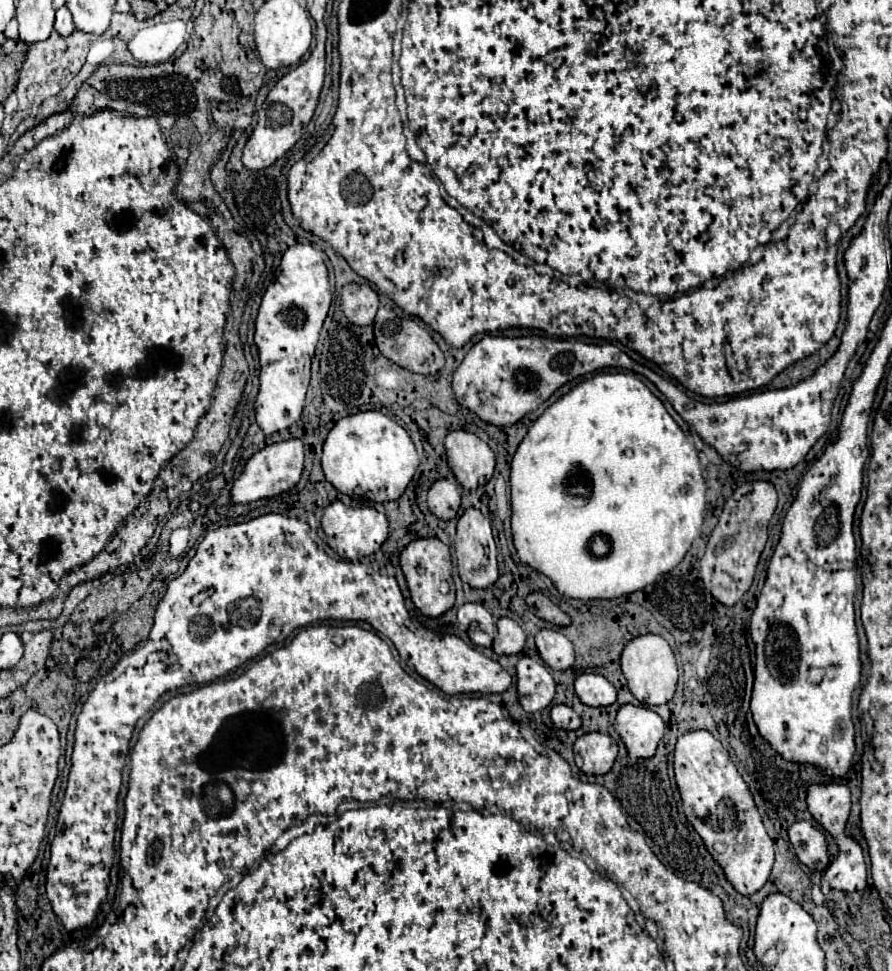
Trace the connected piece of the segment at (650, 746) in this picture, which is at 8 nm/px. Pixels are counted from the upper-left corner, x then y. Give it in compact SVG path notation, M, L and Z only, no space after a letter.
M633 704L619 708L613 726L631 758L651 758L665 732L665 722L657 712Z

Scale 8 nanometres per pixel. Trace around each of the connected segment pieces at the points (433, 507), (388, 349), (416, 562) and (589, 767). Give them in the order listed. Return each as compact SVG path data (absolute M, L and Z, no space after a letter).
M441 478L437 480L431 488L429 488L429 494L427 494L427 504L429 504L429 510L441 518L441 520L451 520L457 516L459 512L459 504L461 504L461 494L459 494L459 488Z
M379 308L373 326L375 326L375 344L377 344L379 352L387 360L395 362L397 366L411 370L415 374L435 374L443 368L443 364L445 364L443 352L433 342L429 332L425 328L421 328L419 324L415 324L411 318L397 318L397 314L393 310Z
M417 538L409 542L401 550L399 564L405 574L411 600L421 614L437 618L455 604L455 584L451 578L451 554L449 554L449 546L443 544L439 538Z
M587 732L573 744L575 764L585 774L607 774L617 758L617 742L609 734Z

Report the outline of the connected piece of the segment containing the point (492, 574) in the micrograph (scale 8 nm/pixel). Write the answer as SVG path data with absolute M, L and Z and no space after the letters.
M467 508L457 522L455 556L457 556L459 576L471 588L489 588L491 584L495 584L499 574L497 574L497 548L495 548L491 521L475 508Z

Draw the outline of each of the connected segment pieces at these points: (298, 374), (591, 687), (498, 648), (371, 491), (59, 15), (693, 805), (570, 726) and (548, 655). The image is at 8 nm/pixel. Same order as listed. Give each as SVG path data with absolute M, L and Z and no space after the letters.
M309 244L289 246L279 268L279 276L263 294L255 320L255 344L259 348L261 364L255 418L265 434L285 430L299 420L309 386L311 358L315 354L317 338L333 300L321 250Z
M581 674L575 680L575 694L587 706L609 706L617 700L613 684L601 674Z
M499 618L497 636L493 640L493 650L497 654L519 654L525 646L523 628L511 618Z
M371 410L341 418L331 428L323 444L321 464L325 478L339 492L351 498L389 502L397 500L405 492L419 466L419 456L403 426L399 426L393 418Z
M65 6L55 12L55 30L57 30L61 36L69 36L69 34L75 30L71 12L69 12Z
M707 730L679 736L675 746L675 782L687 820L703 838L707 852L723 868L731 886L745 896L755 894L773 868L773 840L767 836L747 784L731 762L727 750Z
M557 704L551 708L551 720L557 728L563 730L579 730L581 726L581 718L577 716L577 712L565 704Z
M539 630L535 636L539 656L551 670L567 670L573 666L573 644L555 630Z

